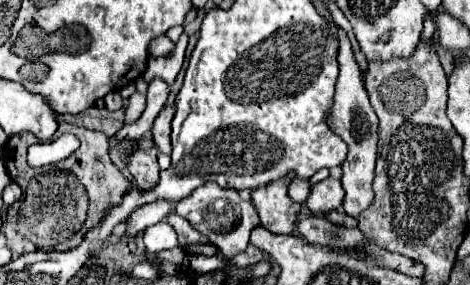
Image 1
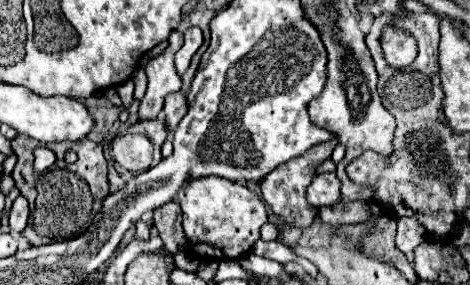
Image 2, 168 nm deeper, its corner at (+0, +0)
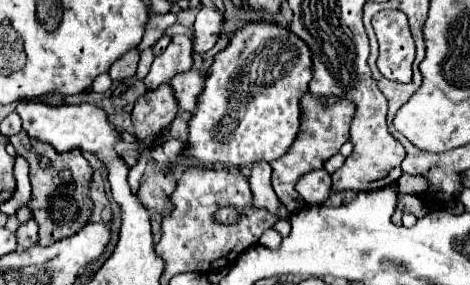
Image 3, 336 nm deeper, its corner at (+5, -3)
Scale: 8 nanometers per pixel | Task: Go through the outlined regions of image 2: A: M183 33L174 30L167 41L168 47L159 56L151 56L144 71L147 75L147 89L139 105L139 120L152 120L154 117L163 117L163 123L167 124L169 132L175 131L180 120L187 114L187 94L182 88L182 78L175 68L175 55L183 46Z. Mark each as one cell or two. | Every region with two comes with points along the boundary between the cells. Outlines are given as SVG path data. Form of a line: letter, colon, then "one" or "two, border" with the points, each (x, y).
A: two, border (180, 90), (172, 91), (164, 98), (162, 115)

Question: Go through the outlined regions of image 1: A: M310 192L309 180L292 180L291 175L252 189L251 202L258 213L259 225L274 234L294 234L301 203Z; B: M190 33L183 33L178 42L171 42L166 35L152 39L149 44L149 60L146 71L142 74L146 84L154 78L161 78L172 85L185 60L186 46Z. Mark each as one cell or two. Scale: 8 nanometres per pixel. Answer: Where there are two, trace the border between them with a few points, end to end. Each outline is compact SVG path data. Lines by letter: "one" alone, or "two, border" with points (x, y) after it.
A: two, border (292, 180), (288, 184), (286, 193), (293, 200), (300, 203)
B: two, border (175, 43), (174, 47), (163, 55), (149, 55)

